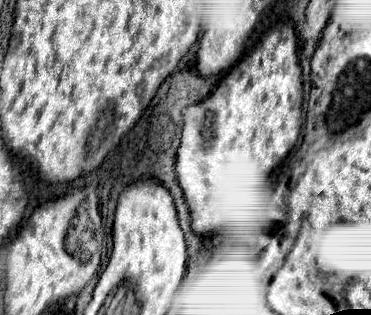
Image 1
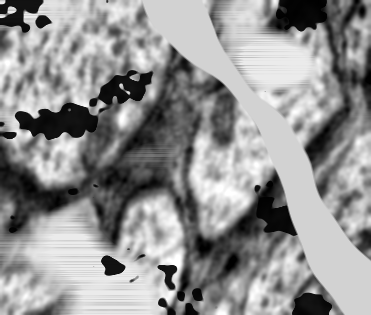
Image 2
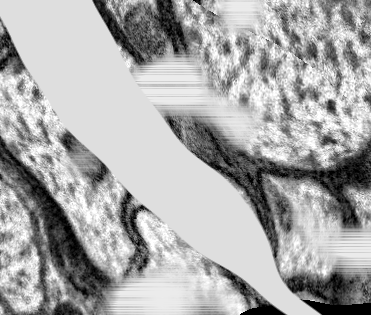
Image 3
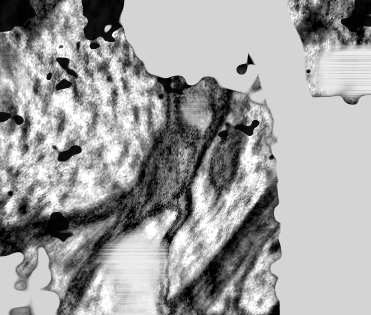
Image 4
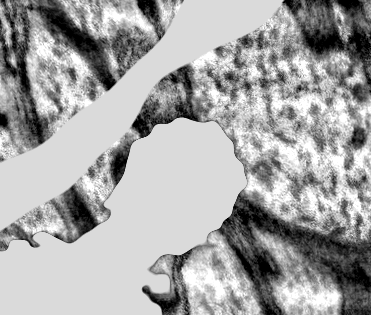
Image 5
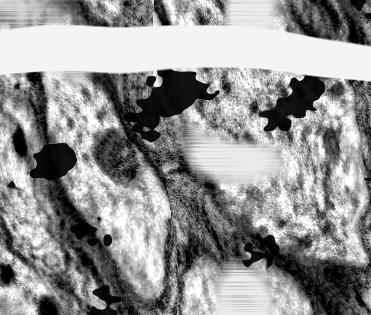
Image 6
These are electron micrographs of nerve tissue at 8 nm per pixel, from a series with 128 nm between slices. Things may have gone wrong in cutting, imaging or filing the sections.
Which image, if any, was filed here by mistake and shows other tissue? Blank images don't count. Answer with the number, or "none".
none

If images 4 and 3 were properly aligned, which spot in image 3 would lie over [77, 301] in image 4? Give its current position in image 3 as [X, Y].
[231, 286]

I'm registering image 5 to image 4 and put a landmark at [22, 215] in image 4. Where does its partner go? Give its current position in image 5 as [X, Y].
[342, 225]

